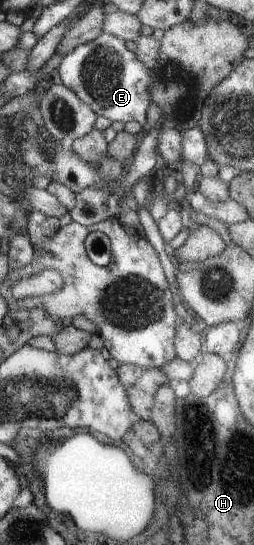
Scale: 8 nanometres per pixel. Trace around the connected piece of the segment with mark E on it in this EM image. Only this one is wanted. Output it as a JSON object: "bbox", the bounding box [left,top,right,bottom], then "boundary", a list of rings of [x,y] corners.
{"bbox":[57,33,153,126],"boundary":[[[100,33],[94,40],[78,44],[62,57],[57,67],[58,78],[65,87],[75,91],[96,116],[123,123],[134,121],[142,126],[153,81],[153,75],[148,76],[142,63],[124,48],[124,40],[111,33]]]}

